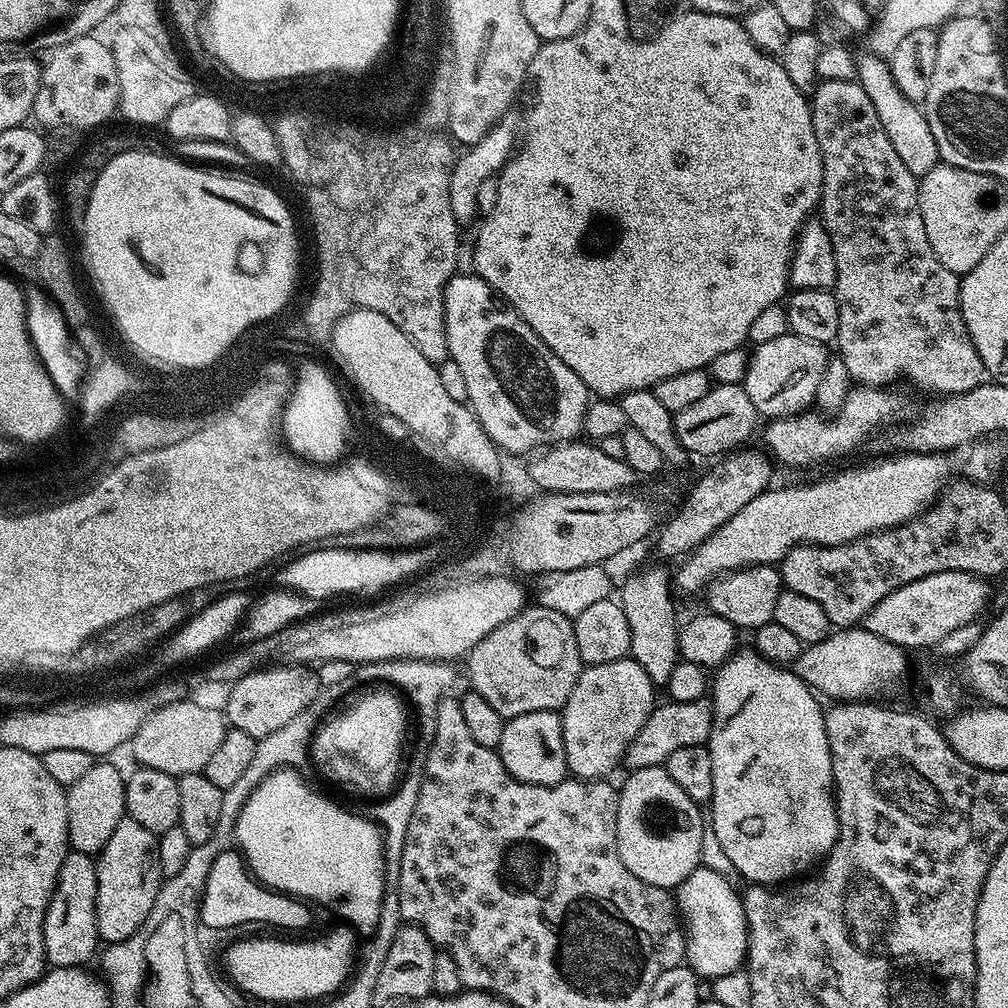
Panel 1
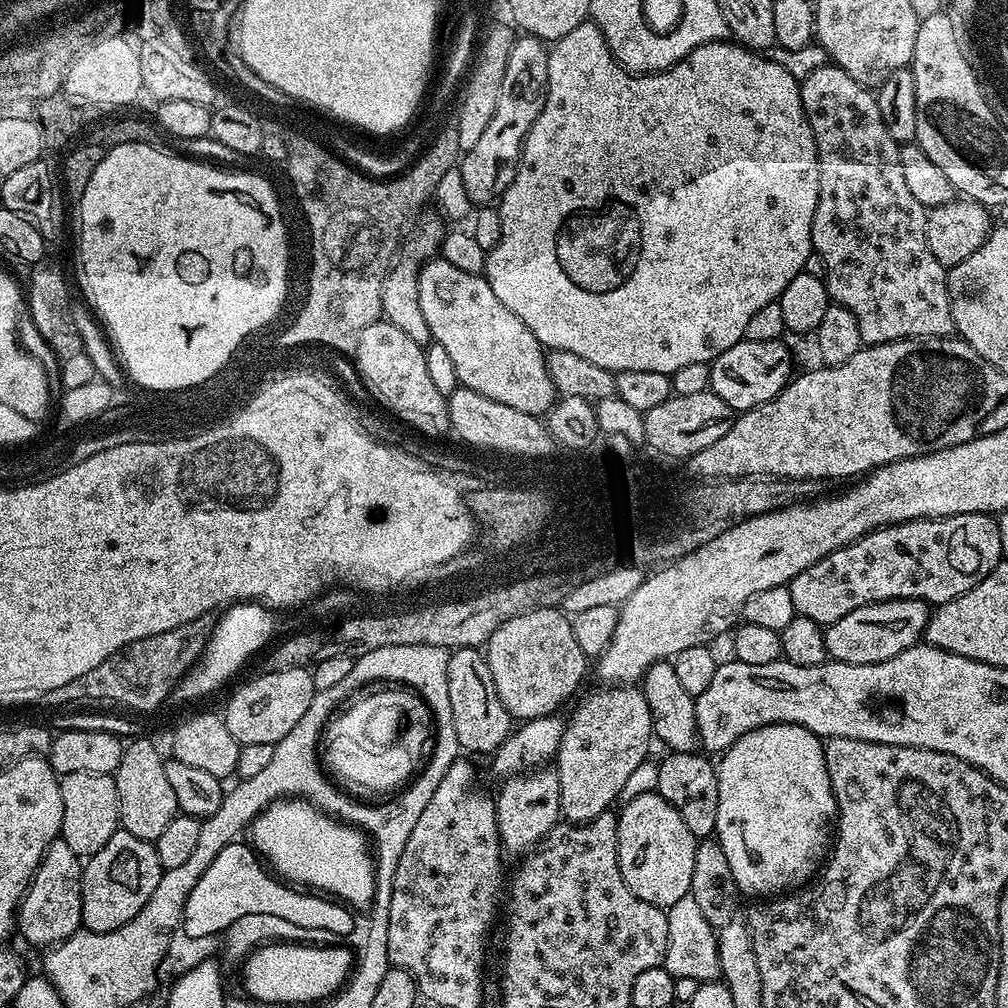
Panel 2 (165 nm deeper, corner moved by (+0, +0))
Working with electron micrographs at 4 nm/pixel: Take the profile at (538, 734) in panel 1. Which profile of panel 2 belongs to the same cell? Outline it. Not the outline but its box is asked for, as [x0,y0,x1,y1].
[494,766,561,854]

